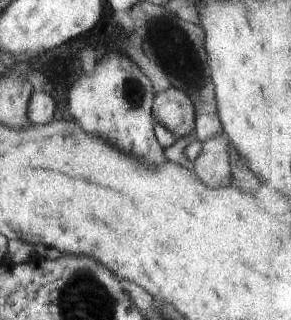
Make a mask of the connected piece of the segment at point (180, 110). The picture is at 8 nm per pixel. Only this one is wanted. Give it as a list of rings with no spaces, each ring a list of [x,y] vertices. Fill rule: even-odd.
[[[174,86],[154,95],[152,115],[156,122],[178,138],[183,138],[196,129],[196,114],[192,100]]]

